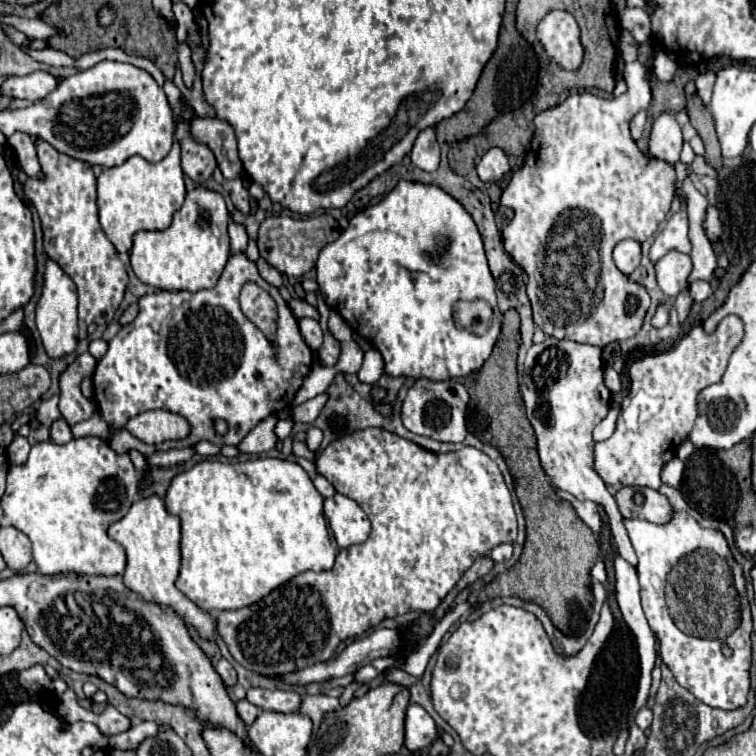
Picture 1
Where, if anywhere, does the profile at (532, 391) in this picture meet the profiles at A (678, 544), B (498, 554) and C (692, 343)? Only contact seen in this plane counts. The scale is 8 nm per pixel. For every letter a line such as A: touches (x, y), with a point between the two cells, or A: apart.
A: touches (630, 542)
B: apart
C: touches (596, 470)

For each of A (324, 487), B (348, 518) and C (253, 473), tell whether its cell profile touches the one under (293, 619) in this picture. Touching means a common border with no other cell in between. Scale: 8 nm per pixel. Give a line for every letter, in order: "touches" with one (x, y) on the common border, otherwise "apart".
A: touches (328, 481)
B: touches (362, 511)
C: touches (281, 585)

